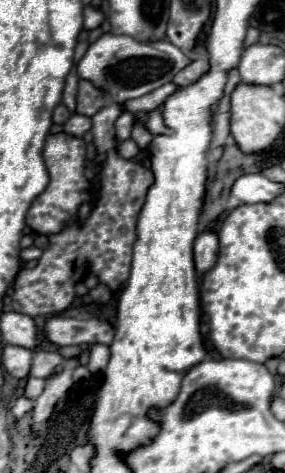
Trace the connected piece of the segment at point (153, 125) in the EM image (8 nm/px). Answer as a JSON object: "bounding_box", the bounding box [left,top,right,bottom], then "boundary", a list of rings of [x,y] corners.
{"bounding_box":[147,110,167,136],"boundary":[[[153,110],[149,112],[149,122],[147,122],[147,130],[155,136],[155,134],[163,134],[167,132],[167,128],[163,126],[163,118],[161,118],[161,110]]]}

